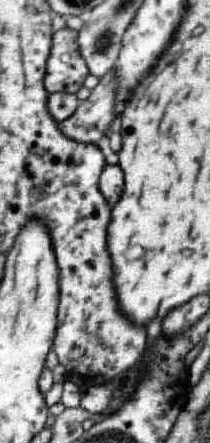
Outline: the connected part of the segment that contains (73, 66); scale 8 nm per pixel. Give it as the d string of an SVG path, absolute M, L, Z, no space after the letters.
M68 26L53 33L44 81L48 94L76 94L84 86L89 70L77 40L78 32Z

